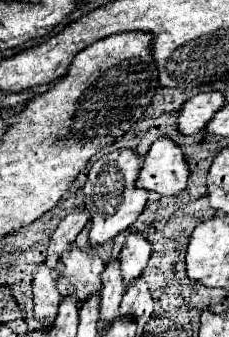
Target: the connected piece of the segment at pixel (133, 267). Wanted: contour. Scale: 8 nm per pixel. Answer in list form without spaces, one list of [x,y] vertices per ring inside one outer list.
[[[131,233],[127,235],[127,241],[121,249],[119,255],[119,263],[121,263],[121,271],[123,271],[123,279],[127,281],[125,287],[129,287],[147,267],[147,261],[151,257],[151,245],[147,239],[143,239],[139,233]]]

